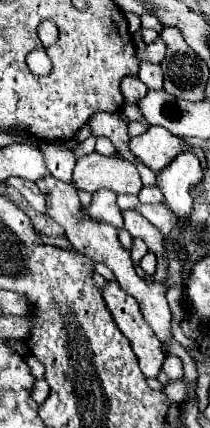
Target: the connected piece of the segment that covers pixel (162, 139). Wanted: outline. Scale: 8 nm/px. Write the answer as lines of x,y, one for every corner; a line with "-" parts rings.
150,126
150,130
142,136
134,136
128,142
132,154
154,172
164,170
180,152
190,150
188,144
184,144
178,136
172,136
164,128

